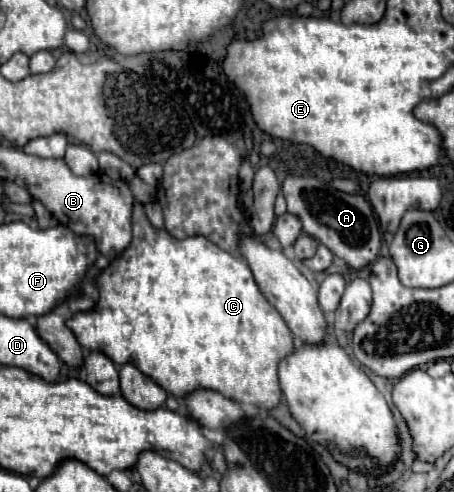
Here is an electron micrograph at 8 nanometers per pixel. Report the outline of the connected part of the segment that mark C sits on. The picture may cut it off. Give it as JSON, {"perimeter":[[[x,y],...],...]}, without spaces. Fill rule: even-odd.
{"perimeter":[[[139,202],[133,206],[131,220],[133,240],[129,248],[97,278],[101,292],[99,304],[91,312],[79,312],[67,322],[79,344],[87,350],[107,354],[117,366],[137,366],[177,398],[205,388],[265,410],[279,406],[283,394],[277,382],[277,364],[295,350],[295,340],[283,316],[259,290],[251,268],[205,236],[177,240],[165,230],[155,230]]]}

